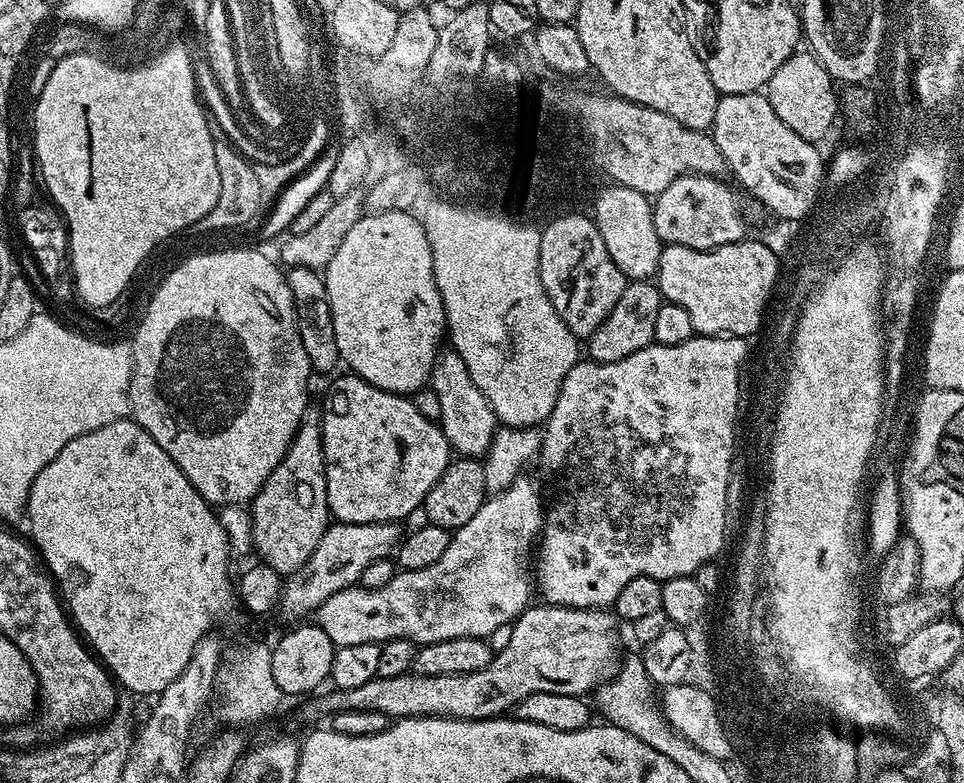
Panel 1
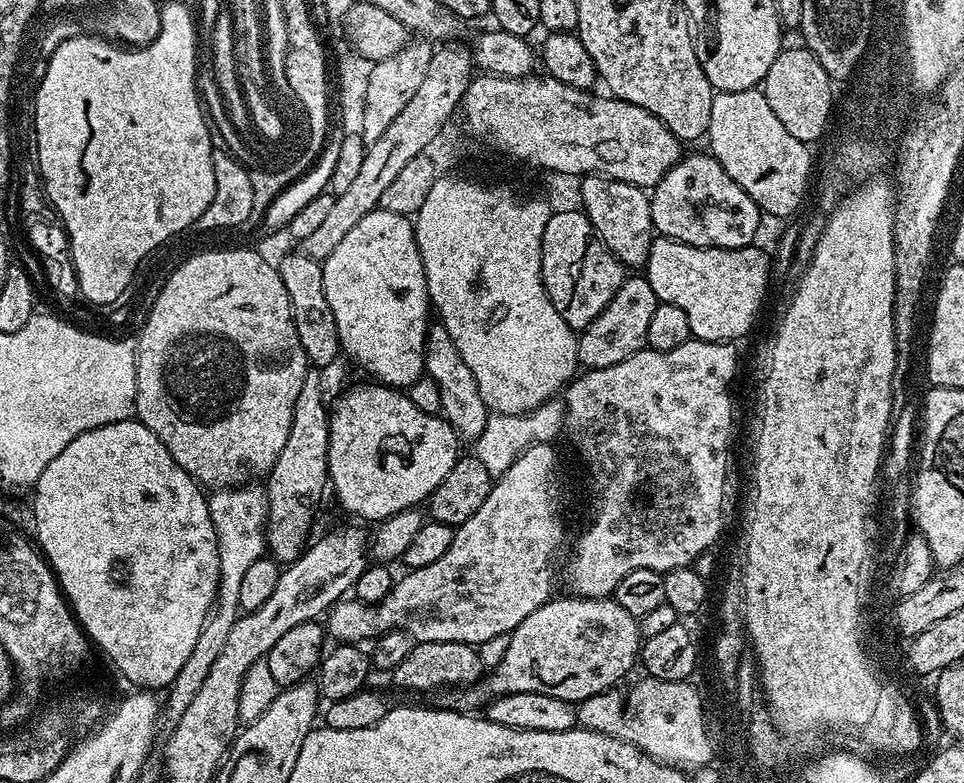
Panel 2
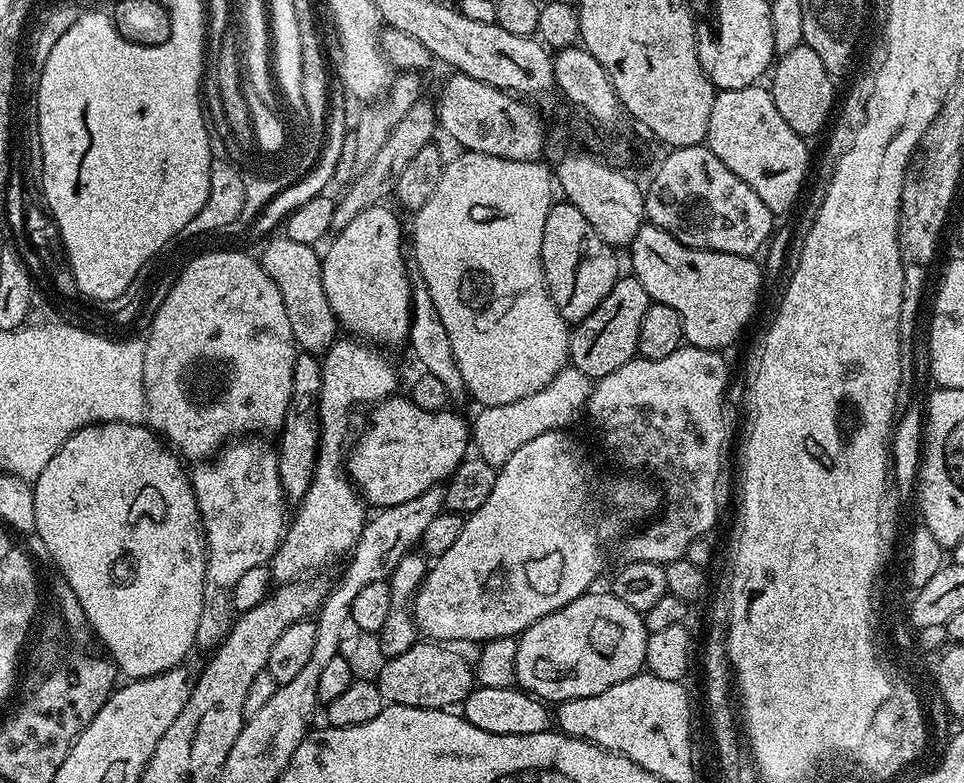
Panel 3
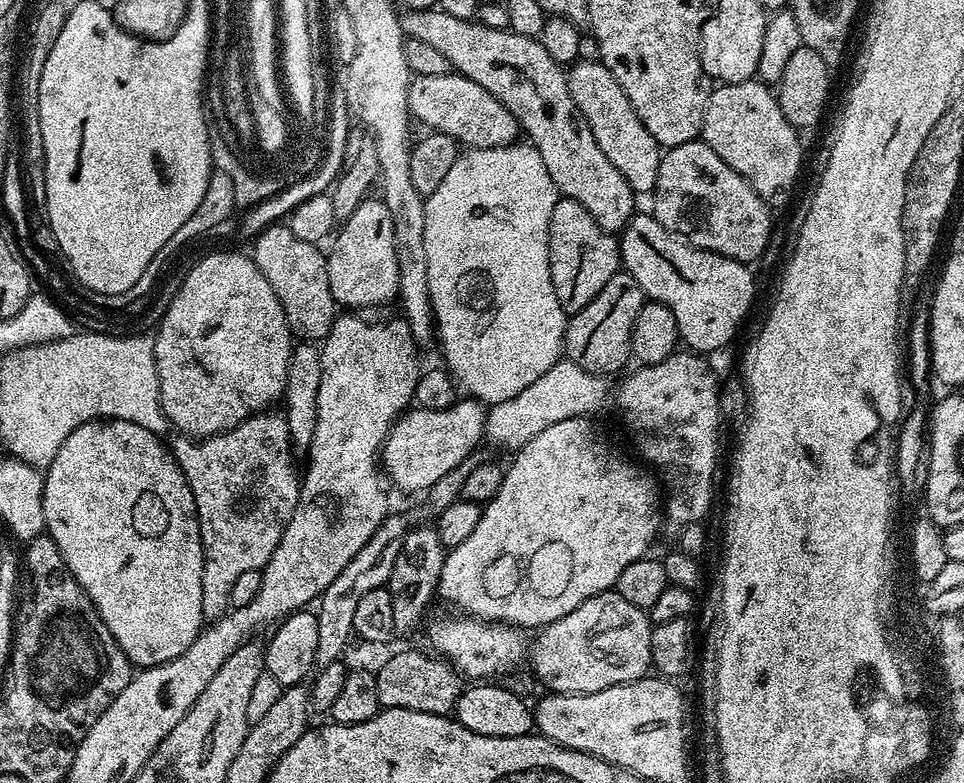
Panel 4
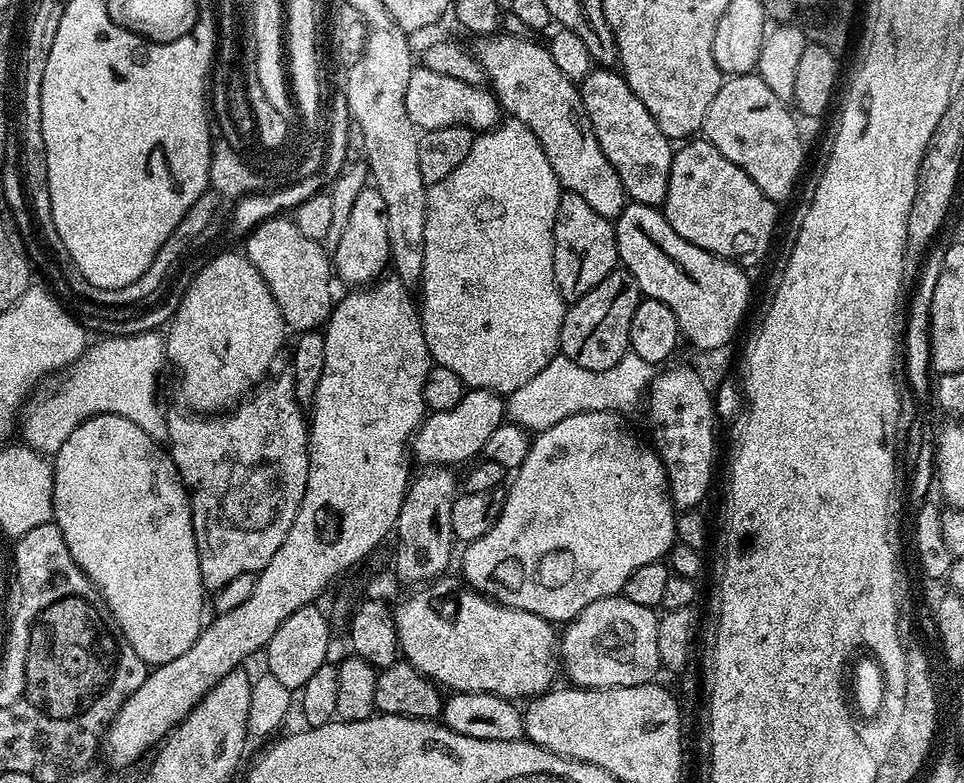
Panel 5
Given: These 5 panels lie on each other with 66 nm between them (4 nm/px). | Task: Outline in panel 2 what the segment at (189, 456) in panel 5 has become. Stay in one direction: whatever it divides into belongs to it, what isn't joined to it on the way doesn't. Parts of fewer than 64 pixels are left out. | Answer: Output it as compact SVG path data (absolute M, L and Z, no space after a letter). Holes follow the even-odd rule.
M252 482L247 486L222 488L208 496L208 513L210 522L214 526L220 559L216 600L208 611L208 618L202 630L198 630L198 642L194 642L194 650L190 650L190 658L186 658L182 670L178 670L174 682L167 689L168 701L165 699L162 704L162 716L165 721L180 720L182 714L186 714L186 708L190 706L190 702L194 702L194 694L202 690L202 682L206 682L206 674L210 674L210 666L214 666L214 658L222 654L226 637L234 627L236 617L241 615L238 589L242 586L242 578L247 568L265 555L264 528L268 524L268 494L261 485L259 488L256 484L259 483Z

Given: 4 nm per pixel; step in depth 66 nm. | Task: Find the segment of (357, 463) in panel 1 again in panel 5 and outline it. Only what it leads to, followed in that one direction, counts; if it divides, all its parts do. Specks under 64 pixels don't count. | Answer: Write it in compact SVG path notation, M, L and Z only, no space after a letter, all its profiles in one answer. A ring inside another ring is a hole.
M473 388L465 391L462 402L458 402L454 410L425 415L424 423L410 441L411 455L420 466L457 466L463 460L475 461L490 434L494 434L494 430L505 420L505 397L485 388Z

